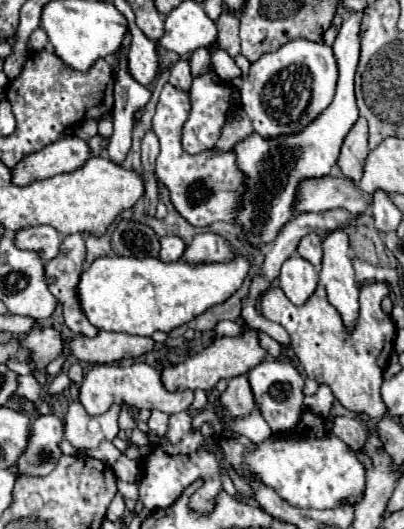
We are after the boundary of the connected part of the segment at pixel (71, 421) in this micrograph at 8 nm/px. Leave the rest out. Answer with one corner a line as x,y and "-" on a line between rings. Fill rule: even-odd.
78,398
68,406
66,440
77,450
97,448
102,440
114,440
118,434
120,406
112,406
104,416
90,416

